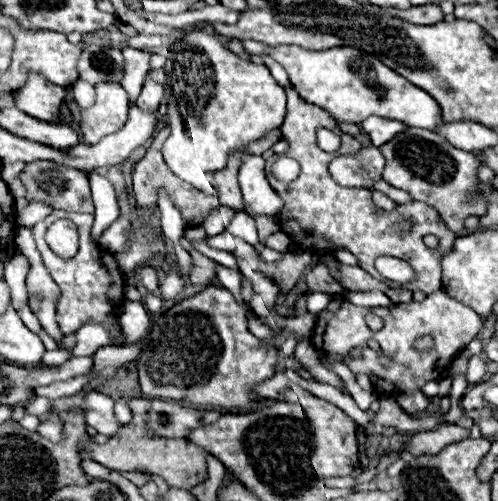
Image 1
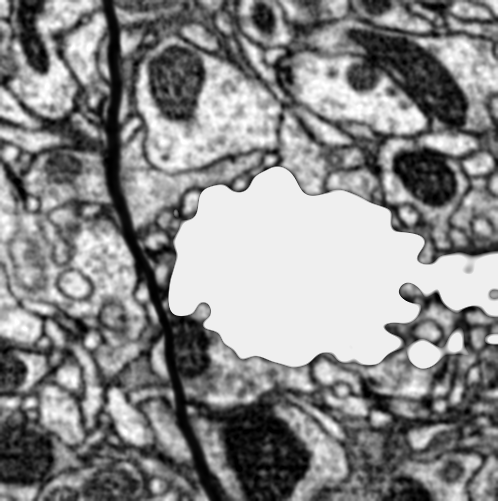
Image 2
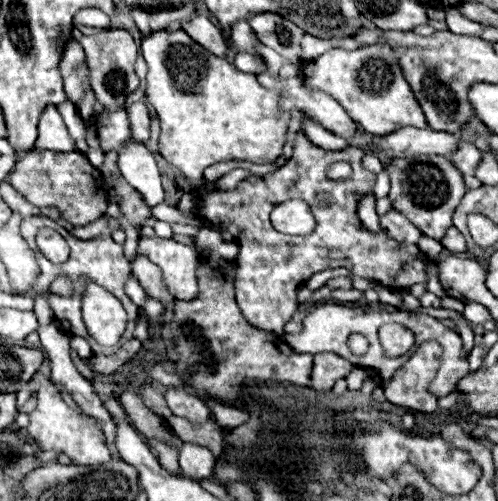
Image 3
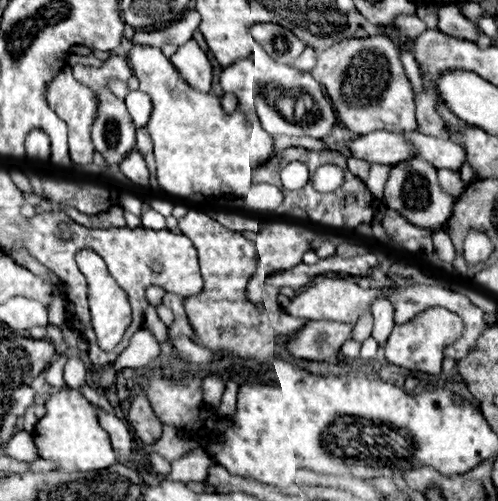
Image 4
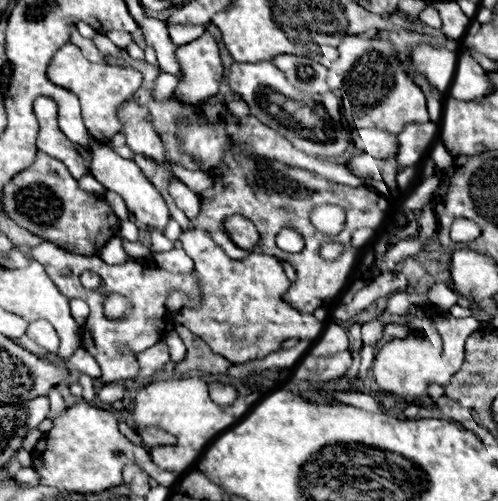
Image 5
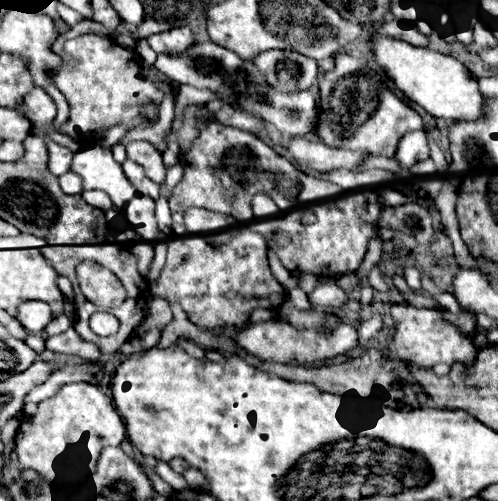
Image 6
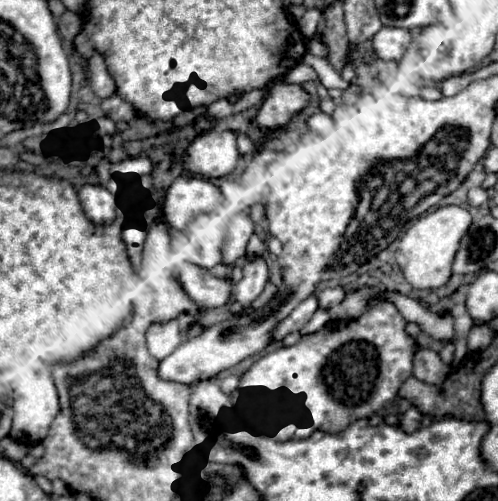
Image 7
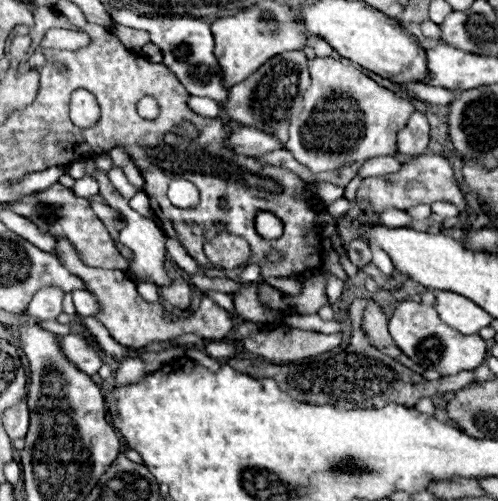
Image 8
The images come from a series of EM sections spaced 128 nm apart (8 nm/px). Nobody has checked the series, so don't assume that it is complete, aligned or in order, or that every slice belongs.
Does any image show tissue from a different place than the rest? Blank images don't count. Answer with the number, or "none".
7

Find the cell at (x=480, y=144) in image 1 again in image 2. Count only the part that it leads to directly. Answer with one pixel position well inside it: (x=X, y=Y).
(x=456, y=144)

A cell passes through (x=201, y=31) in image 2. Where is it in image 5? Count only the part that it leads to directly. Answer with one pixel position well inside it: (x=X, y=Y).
(x=203, y=69)

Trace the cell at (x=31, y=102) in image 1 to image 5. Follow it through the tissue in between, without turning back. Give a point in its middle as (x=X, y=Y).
(x=41, y=24)

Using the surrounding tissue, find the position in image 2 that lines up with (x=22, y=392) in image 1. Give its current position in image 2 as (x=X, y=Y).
(x=26, y=380)

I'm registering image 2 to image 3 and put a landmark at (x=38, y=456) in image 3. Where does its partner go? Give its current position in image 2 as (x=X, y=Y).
(x=46, y=455)

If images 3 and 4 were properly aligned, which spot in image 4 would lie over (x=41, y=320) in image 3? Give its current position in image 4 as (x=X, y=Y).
(x=48, y=315)

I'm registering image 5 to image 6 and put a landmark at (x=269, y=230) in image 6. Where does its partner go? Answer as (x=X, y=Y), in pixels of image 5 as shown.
(x=290, y=265)

